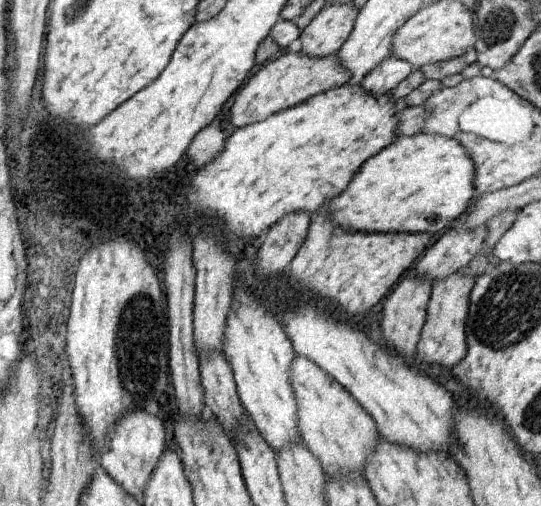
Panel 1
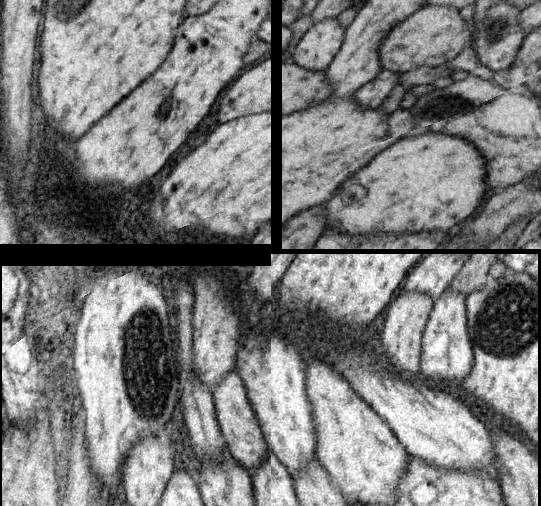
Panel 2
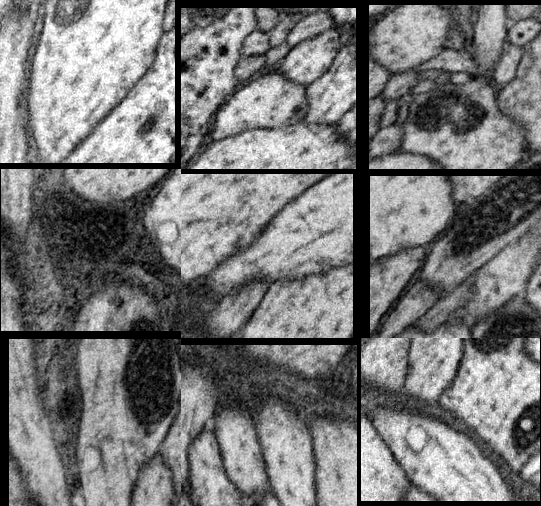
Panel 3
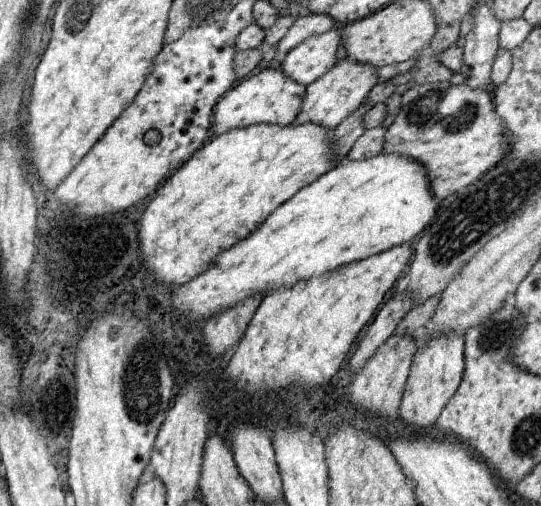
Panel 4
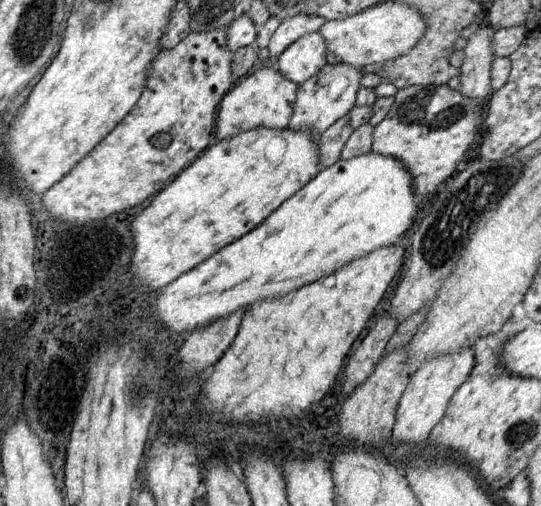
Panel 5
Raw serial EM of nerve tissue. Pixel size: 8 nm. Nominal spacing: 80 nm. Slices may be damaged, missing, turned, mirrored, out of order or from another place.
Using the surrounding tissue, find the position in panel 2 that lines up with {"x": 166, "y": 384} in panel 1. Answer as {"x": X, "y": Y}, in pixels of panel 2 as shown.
{"x": 172, "y": 390}

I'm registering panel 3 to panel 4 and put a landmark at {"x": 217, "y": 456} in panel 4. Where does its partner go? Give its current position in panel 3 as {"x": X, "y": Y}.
{"x": 212, "y": 464}

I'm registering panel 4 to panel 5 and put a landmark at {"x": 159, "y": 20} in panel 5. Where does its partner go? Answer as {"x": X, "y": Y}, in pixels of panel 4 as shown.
{"x": 153, "y": 19}

